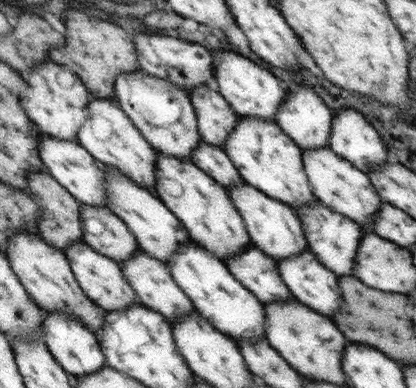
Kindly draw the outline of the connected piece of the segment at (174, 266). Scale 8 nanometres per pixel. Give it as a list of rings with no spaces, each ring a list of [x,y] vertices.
[[[193,241],[181,249],[169,262],[169,269],[183,292],[193,301],[196,312],[236,343],[241,340],[267,340],[264,304],[231,275],[225,261]]]

